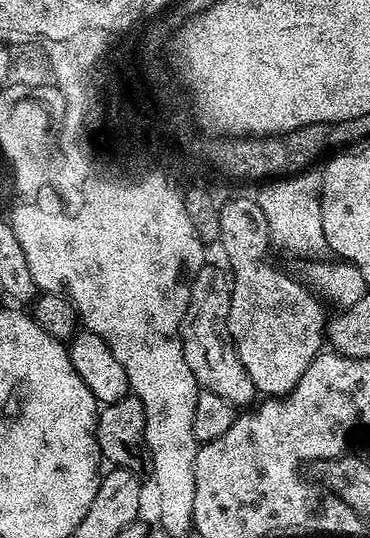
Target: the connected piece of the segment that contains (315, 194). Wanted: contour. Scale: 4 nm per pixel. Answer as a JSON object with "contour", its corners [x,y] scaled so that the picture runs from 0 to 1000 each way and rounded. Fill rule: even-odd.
{"contour":[[[814,320],[776,331],[727,336],[700,348],[703,361],[689,362],[689,372],[708,387],[708,401],[719,401],[724,418],[724,439],[738,452],[746,450],[768,465],[781,465],[781,474],[808,476],[830,481],[851,481],[886,465],[881,439],[870,431],[870,394],[865,392],[865,340],[870,336],[862,322]]]}

